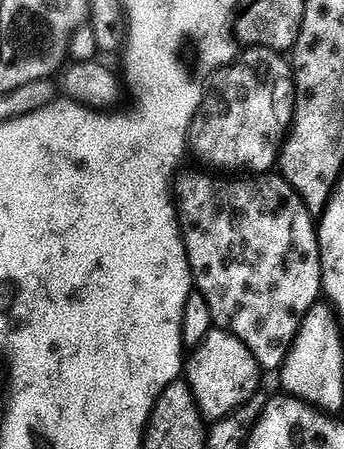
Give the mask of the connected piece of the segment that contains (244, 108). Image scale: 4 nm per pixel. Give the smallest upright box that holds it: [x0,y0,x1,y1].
[190,48,295,175]

